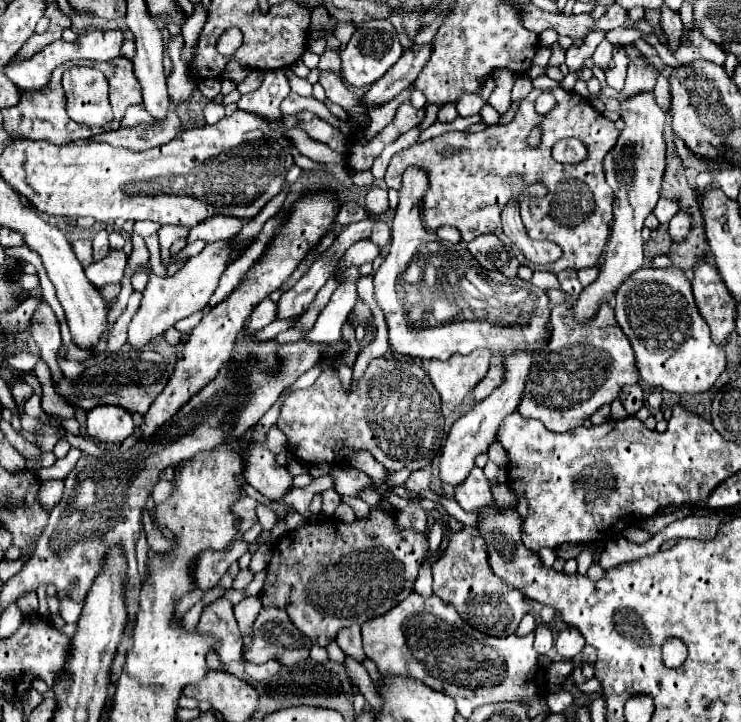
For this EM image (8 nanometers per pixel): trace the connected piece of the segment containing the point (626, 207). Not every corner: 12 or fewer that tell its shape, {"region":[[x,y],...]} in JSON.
{"region":[[653,93],[621,105],[605,157],[613,227],[595,283],[571,303],[597,317],[643,267],[641,227],[661,195],[665,121]]}

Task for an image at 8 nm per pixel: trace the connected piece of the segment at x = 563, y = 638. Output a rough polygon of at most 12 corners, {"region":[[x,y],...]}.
{"region":[[565,627],[555,639],[563,657],[575,657],[585,647],[583,635]]}

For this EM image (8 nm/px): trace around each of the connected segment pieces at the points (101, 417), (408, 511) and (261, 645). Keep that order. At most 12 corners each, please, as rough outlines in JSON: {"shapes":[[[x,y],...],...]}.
{"shapes":[[[119,405],[87,413],[87,433],[121,443],[133,433],[131,413]],[[413,499],[399,509],[395,519],[398,529],[424,532],[427,513]],[[263,607],[243,659],[281,665],[311,649],[283,609]]]}

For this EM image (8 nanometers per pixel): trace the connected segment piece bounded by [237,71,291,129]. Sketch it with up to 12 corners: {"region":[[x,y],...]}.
{"region":[[265,73],[257,91],[241,97],[241,111],[279,129],[279,105],[289,95],[285,73]]}

